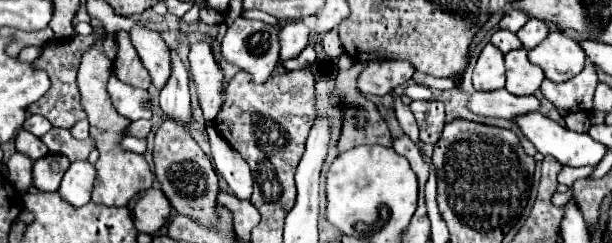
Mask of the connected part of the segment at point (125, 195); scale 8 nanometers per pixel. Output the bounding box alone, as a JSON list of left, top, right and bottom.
[78,32,154,206]

